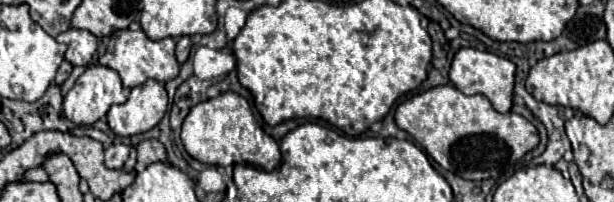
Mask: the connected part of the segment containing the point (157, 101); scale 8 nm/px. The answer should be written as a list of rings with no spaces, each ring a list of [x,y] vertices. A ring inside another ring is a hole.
[[[157,80],[135,86],[125,104],[111,106],[107,112],[109,128],[119,138],[149,132],[167,112],[167,90]]]

